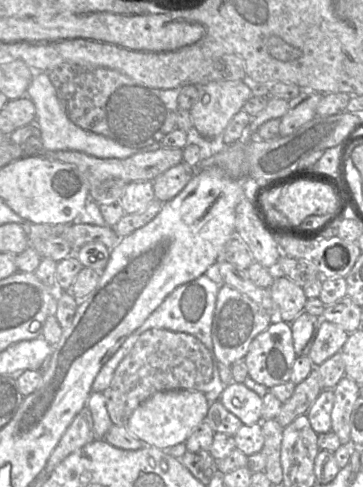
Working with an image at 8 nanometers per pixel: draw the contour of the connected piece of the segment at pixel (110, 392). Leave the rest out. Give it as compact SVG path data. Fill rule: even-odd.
M150 329L142 333L130 352L117 366L109 386L102 392L110 419L116 426L125 426L133 411L157 392L196 390L207 392L212 379L212 359L204 344L195 336L166 329Z

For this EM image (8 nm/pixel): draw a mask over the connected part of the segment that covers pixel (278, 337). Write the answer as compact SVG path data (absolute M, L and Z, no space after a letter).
M281 319L273 320L253 339L243 358L248 376L267 388L290 381L297 357L290 324Z

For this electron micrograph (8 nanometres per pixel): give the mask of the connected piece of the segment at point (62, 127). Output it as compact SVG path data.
M34 71L34 77L27 89L26 96L29 97L35 105L35 124L40 130L40 138L45 152L70 150L84 152L103 159L125 159L137 153L152 152L163 147L160 142L157 142L142 148L129 148L117 143L109 137L79 127L69 119L64 111L47 72Z

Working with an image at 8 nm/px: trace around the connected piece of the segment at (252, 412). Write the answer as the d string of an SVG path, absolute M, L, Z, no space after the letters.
M232 383L225 387L219 401L246 425L262 423L263 398L247 388L243 383Z

